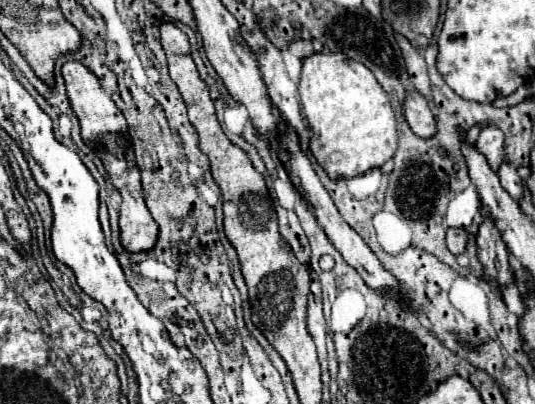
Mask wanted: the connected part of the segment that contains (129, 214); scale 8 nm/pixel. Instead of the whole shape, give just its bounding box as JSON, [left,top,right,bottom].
[63,62,159,252]

